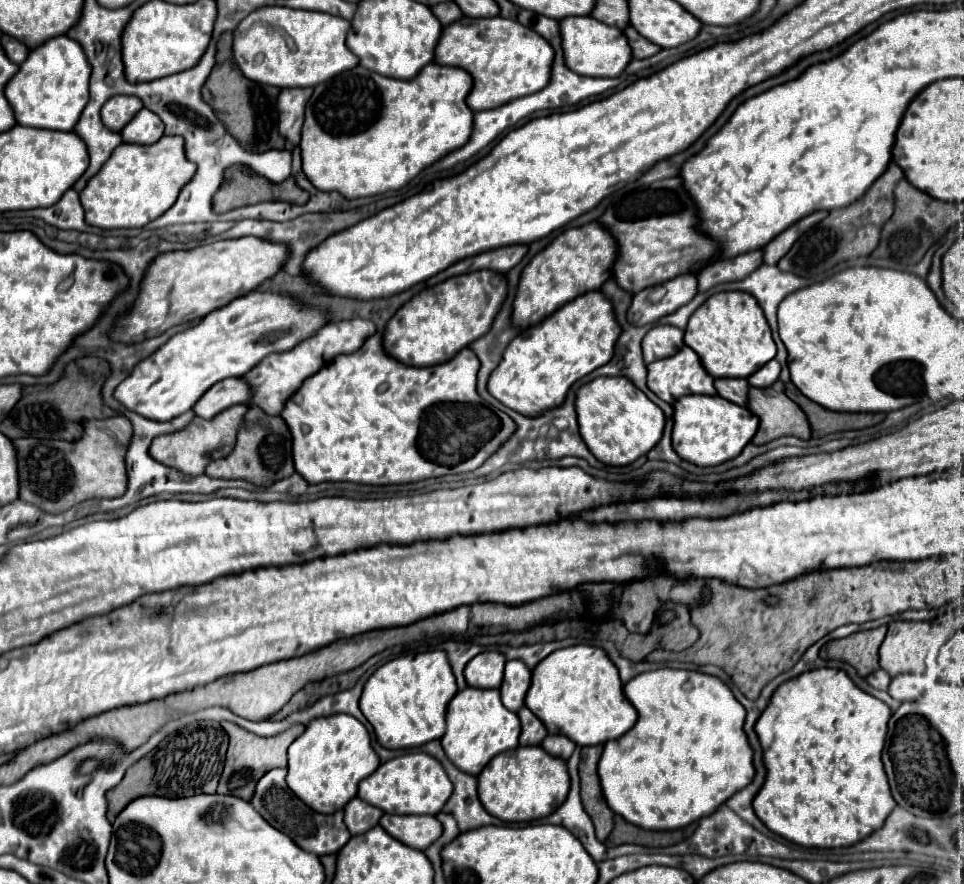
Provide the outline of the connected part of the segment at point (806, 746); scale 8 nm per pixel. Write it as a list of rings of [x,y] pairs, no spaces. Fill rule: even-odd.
[[[819,668],[819,670],[811,670],[811,672],[805,672],[785,684],[781,684],[775,694],[771,696],[771,702],[769,706],[765,708],[765,712],[761,714],[761,718],[757,720],[755,724],[755,730],[759,734],[759,740],[761,740],[761,746],[765,750],[765,768],[767,768],[767,778],[765,778],[765,784],[763,788],[759,790],[759,794],[755,796],[753,800],[753,808],[755,808],[755,814],[757,818],[775,834],[787,838],[789,842],[795,842],[799,846],[805,846],[805,848],[843,848],[843,846],[853,846],[857,844],[859,840],[867,838],[871,832],[877,832],[881,826],[883,826],[883,820],[887,820],[887,816],[893,812],[895,808],[895,800],[891,798],[891,790],[889,790],[889,784],[887,784],[887,776],[885,776],[885,770],[883,770],[883,762],[881,762],[881,752],[885,748],[885,740],[887,740],[887,724],[893,716],[893,710],[873,698],[871,694],[863,692],[861,688],[857,688],[853,684],[853,680],[843,672],[843,670],[833,670],[833,668]]]

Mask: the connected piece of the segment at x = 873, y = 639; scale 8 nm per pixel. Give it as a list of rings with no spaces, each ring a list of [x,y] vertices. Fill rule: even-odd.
[[[879,626],[875,630],[855,632],[841,640],[831,640],[821,650],[825,660],[843,660],[851,664],[859,676],[869,676],[871,672],[879,670],[879,646],[887,634],[887,626]]]

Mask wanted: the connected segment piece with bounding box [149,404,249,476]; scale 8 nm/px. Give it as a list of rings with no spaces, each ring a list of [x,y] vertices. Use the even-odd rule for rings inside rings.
[[[239,404],[239,406],[231,406],[223,412],[219,412],[215,418],[211,420],[203,420],[199,416],[195,416],[187,428],[179,430],[179,432],[173,432],[173,434],[165,434],[165,436],[157,436],[153,442],[151,442],[151,448],[149,448],[149,456],[159,460],[161,464],[167,464],[171,468],[179,468],[179,472],[187,474],[187,476],[199,476],[203,474],[205,466],[211,462],[211,460],[217,460],[217,458],[223,458],[227,456],[233,446],[235,446],[235,436],[237,436],[237,430],[241,426],[241,420],[245,416],[249,408]]]

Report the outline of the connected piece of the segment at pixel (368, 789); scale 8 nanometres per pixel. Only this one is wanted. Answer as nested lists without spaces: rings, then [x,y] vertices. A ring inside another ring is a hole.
[[[413,752],[413,754],[403,754],[389,762],[383,762],[375,770],[375,774],[371,774],[359,784],[357,796],[387,814],[435,816],[443,808],[443,804],[449,800],[451,792],[453,792],[453,784],[447,772],[443,772],[443,766],[439,764],[439,760],[435,760],[425,752]]]

